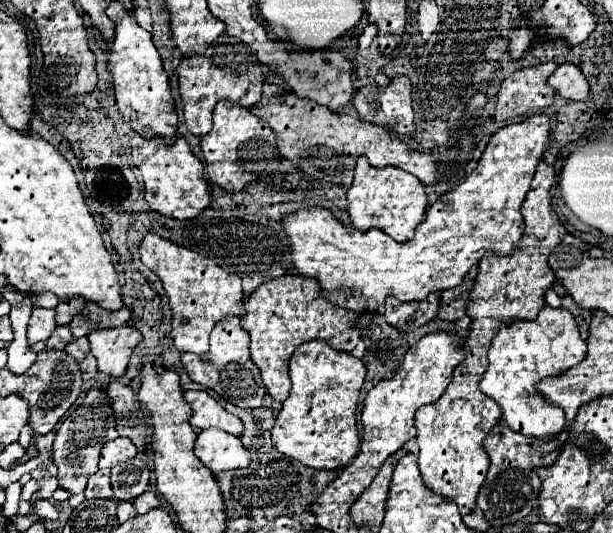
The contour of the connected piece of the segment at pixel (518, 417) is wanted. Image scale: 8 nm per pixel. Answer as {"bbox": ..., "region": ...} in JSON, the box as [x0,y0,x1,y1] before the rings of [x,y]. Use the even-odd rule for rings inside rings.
{"bbox":[480,306,586,438],"region":[[[544,306],[536,320],[518,320],[502,326],[488,350],[488,370],[480,380],[480,390],[502,408],[502,420],[524,436],[552,438],[566,430],[564,410],[542,398],[538,382],[546,376],[560,376],[586,358],[586,342],[580,338],[574,316],[564,308]]]}

